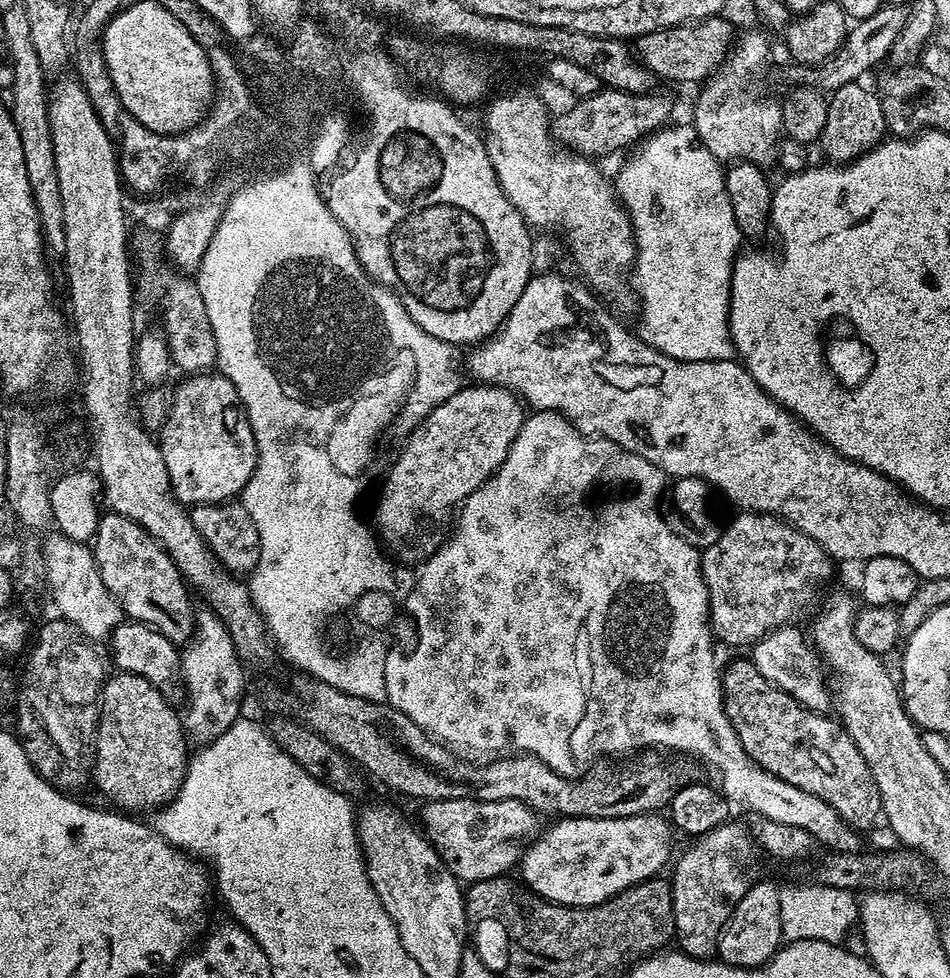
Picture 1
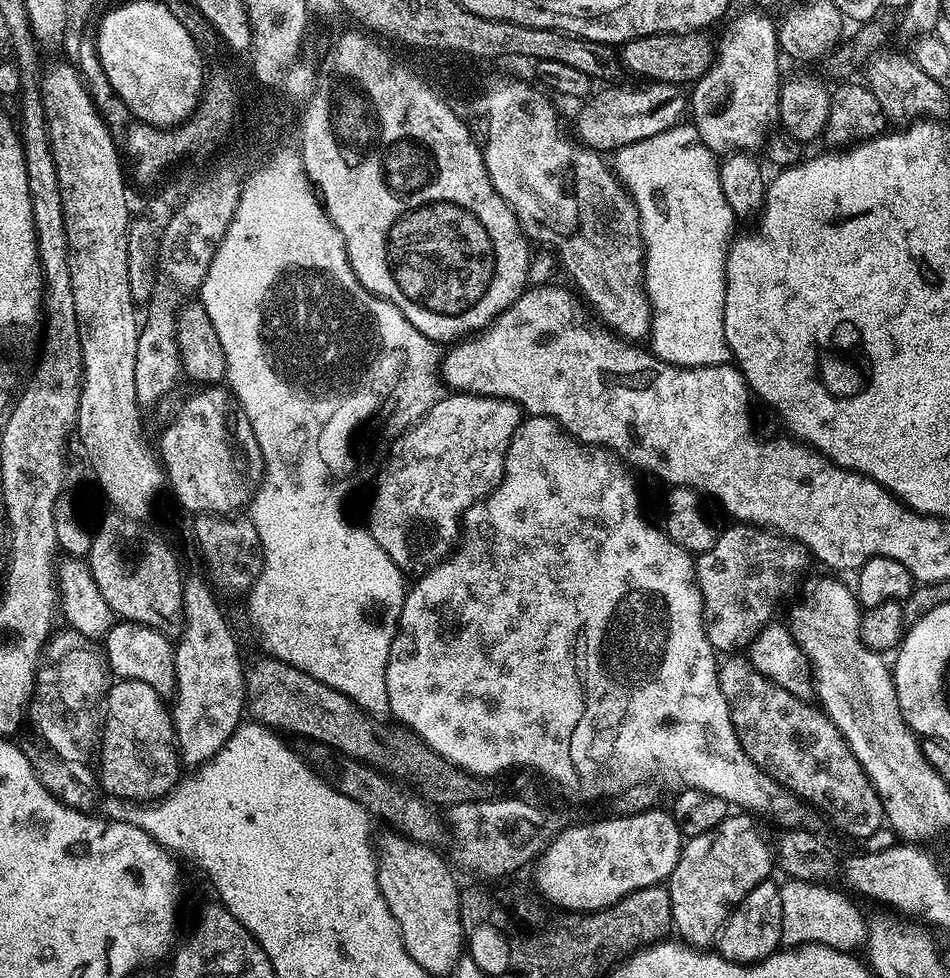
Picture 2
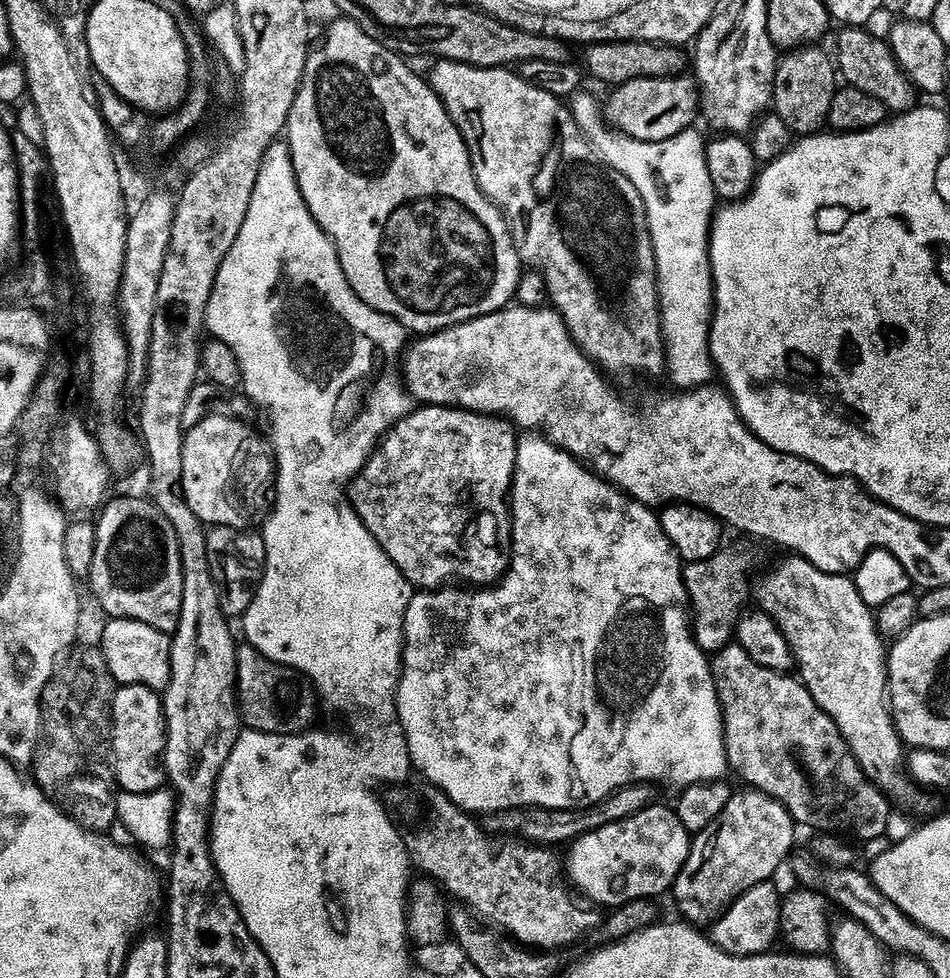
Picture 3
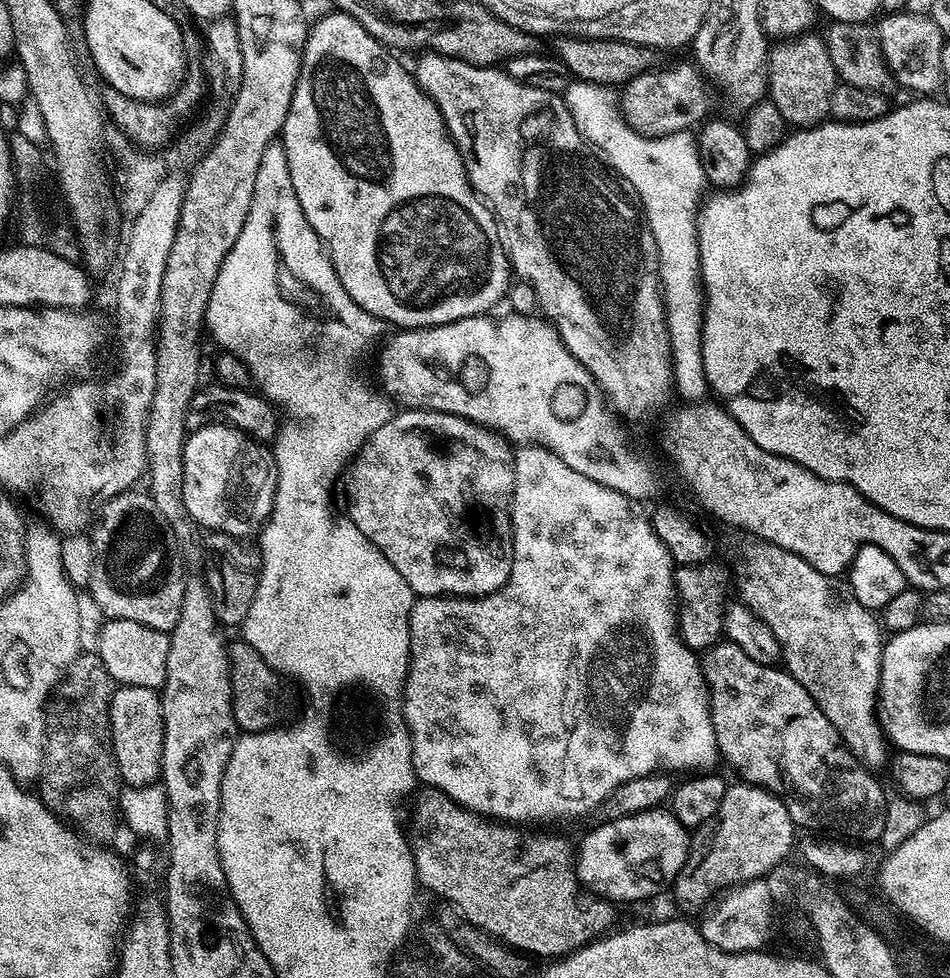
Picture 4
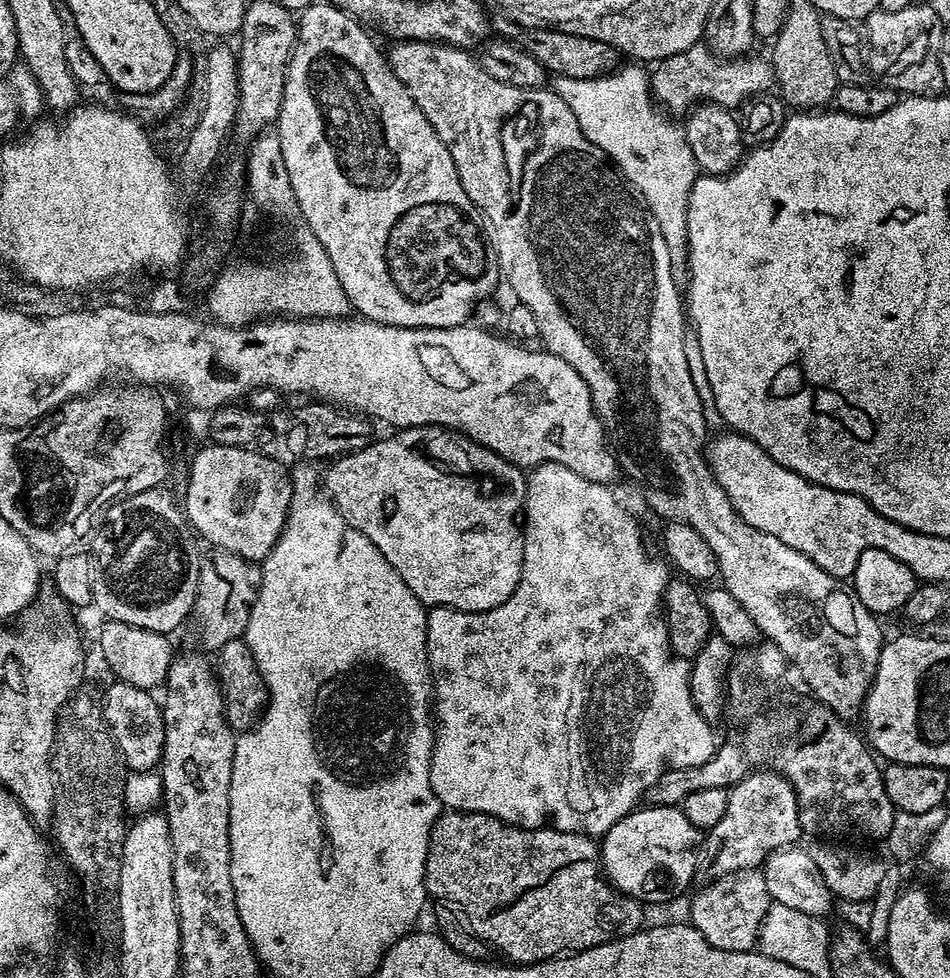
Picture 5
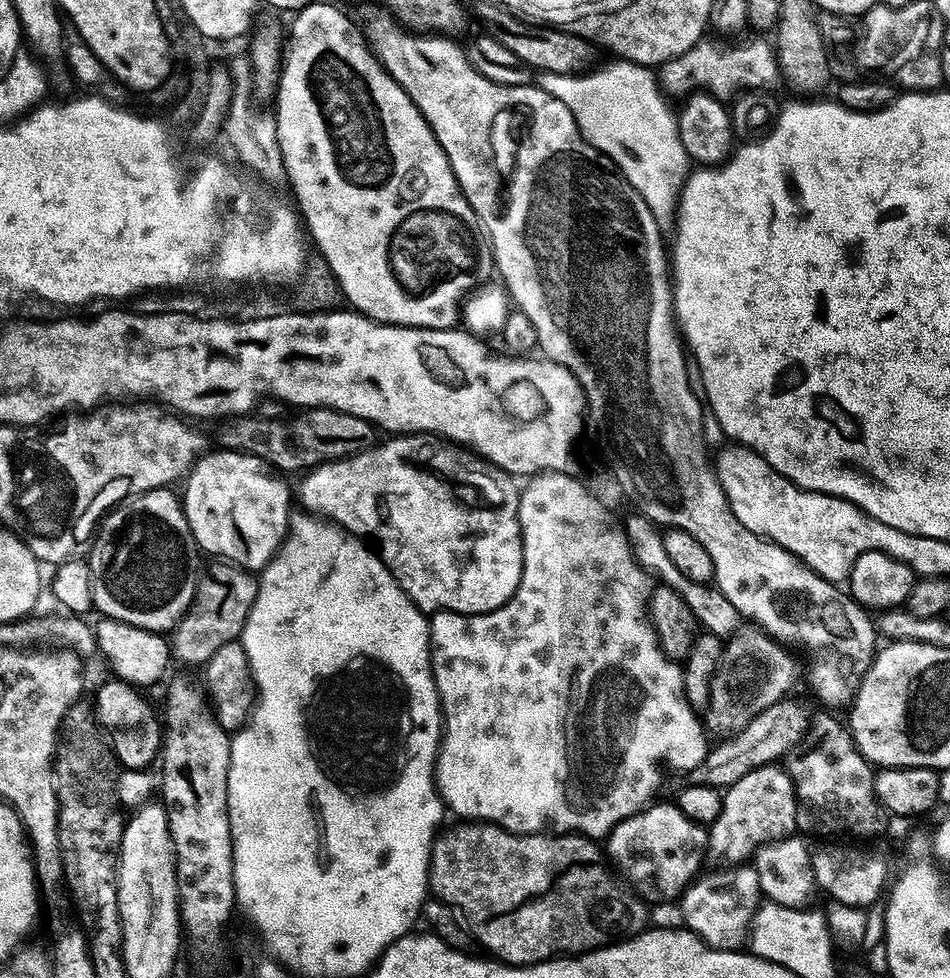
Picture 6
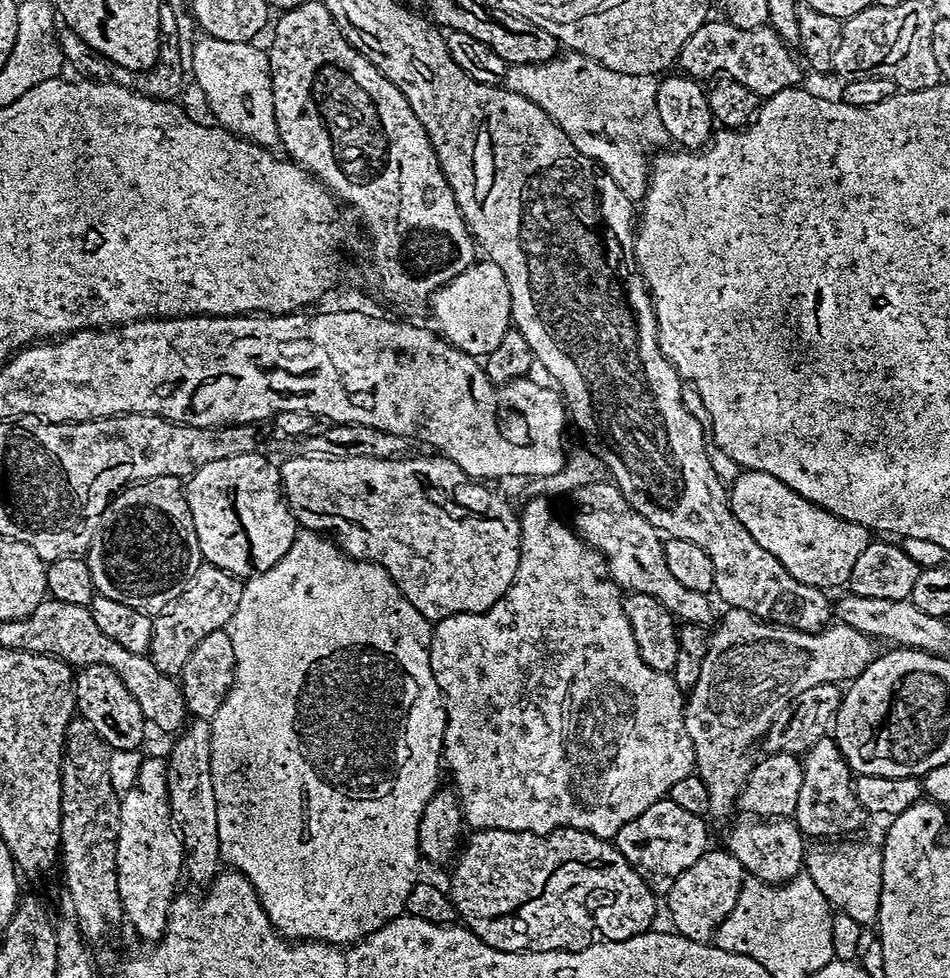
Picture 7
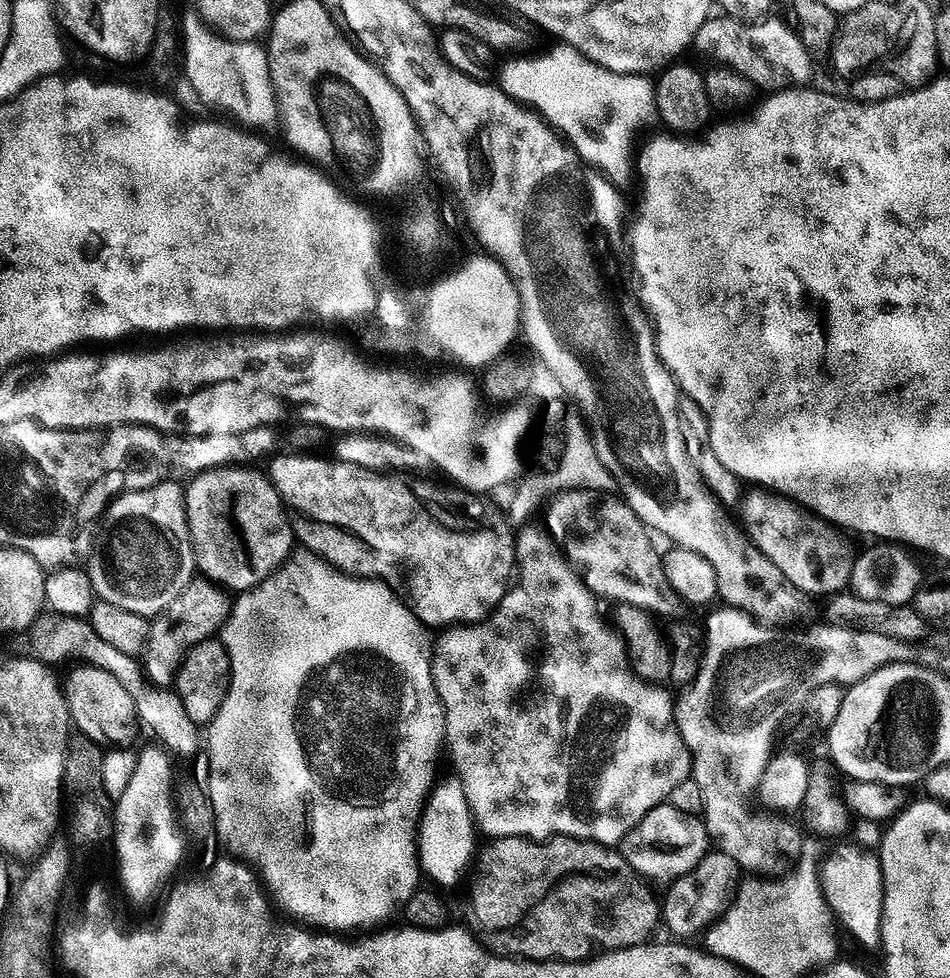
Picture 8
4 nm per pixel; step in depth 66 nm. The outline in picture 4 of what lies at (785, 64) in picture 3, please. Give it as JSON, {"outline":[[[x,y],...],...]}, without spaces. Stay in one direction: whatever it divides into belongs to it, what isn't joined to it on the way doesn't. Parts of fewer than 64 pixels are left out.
{"outline":[[[801,34],[791,38],[784,38],[780,44],[771,49],[768,53],[766,65],[766,92],[770,101],[778,108],[782,118],[788,126],[795,126],[797,129],[815,126],[829,115],[831,110],[831,95],[838,83],[838,77],[834,70],[834,62],[830,62],[830,54],[826,50],[823,39],[819,35]]]}

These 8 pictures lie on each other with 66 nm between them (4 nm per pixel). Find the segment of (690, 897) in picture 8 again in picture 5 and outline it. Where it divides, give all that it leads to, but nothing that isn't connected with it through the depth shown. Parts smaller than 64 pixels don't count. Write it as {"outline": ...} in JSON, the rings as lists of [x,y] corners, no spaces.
{"outline":[[[745,870],[715,877],[692,900],[692,927],[718,950],[750,952],[757,947],[760,926],[770,903],[763,871]]]}

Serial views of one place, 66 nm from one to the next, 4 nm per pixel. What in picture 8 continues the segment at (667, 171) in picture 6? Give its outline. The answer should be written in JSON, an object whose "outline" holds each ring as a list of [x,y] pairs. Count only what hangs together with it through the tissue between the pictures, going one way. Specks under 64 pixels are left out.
{"outline":[[[566,43],[553,44],[553,48],[546,49],[541,56],[520,54],[515,57],[517,60],[506,61],[498,87],[512,100],[523,102],[533,113],[539,114],[544,123],[553,125],[585,164],[603,172],[613,184],[622,186],[634,176],[636,131],[656,116],[655,87],[651,83],[644,84],[643,75],[612,73]]]}

